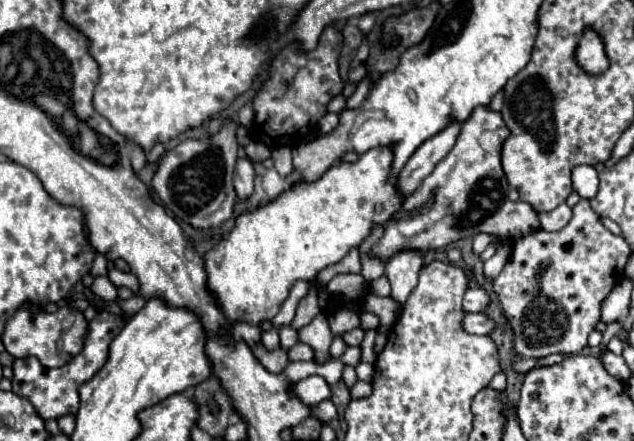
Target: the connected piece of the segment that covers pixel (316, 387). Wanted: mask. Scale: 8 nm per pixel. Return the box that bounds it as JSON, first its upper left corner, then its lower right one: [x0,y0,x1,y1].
[291,375,331,405]

